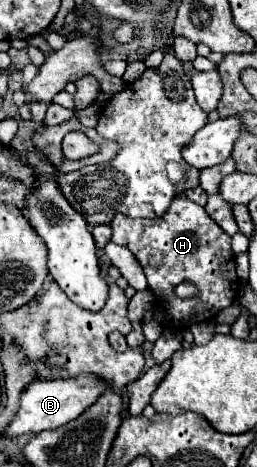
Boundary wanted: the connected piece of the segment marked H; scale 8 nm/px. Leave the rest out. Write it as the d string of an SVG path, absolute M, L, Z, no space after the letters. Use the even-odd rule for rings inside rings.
M184 194L176 196L170 208L154 218L128 218L116 214L112 220L112 242L126 246L136 260L142 264L148 286L168 294L168 306L164 308L164 320L176 320L186 328L204 320L216 318L216 314L230 306L232 300L238 296L238 276L236 264L230 250L230 236L206 214L206 210ZM178 284L194 284L198 294L192 298L178 298L170 296L174 286Z

